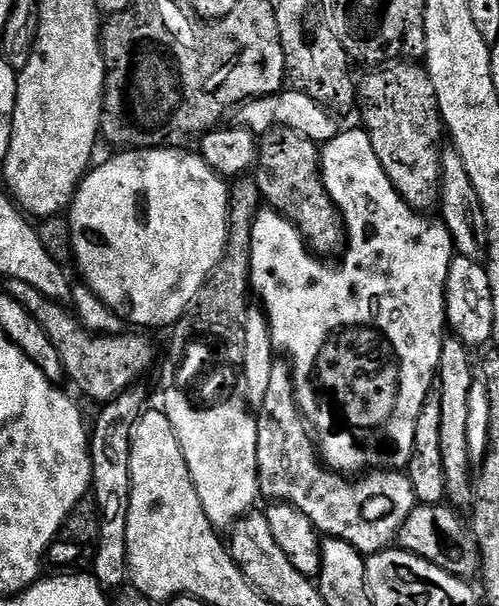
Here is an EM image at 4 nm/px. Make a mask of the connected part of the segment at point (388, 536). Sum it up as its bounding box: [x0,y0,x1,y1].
[258,361,418,556]

